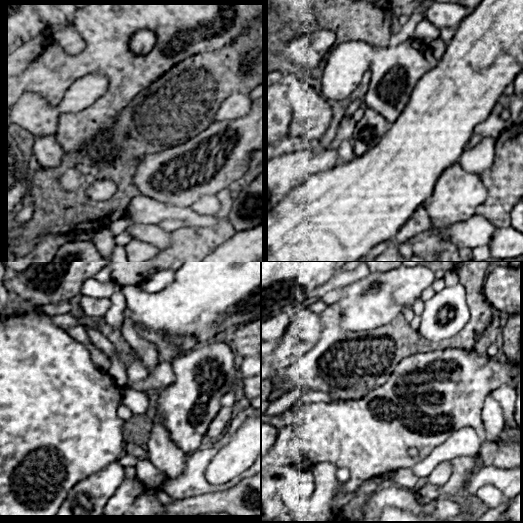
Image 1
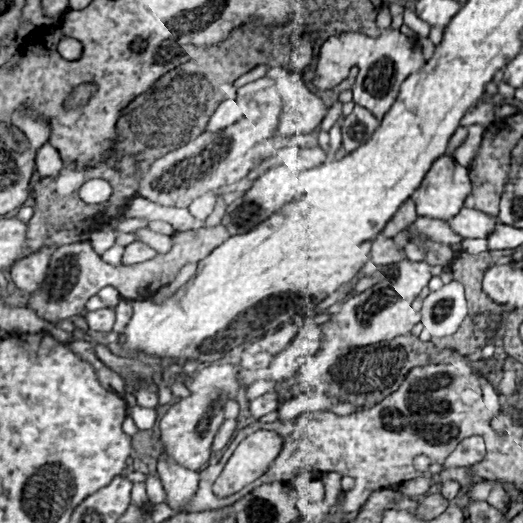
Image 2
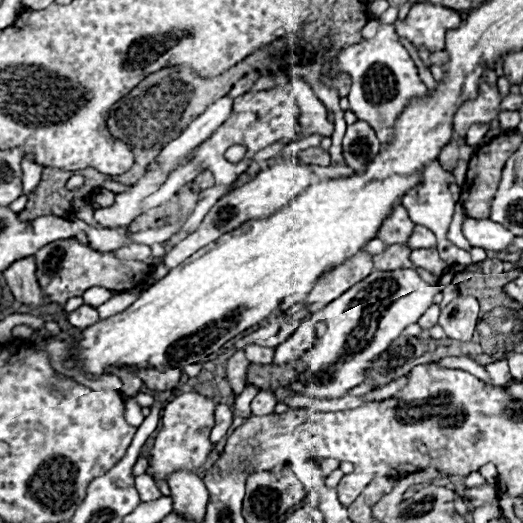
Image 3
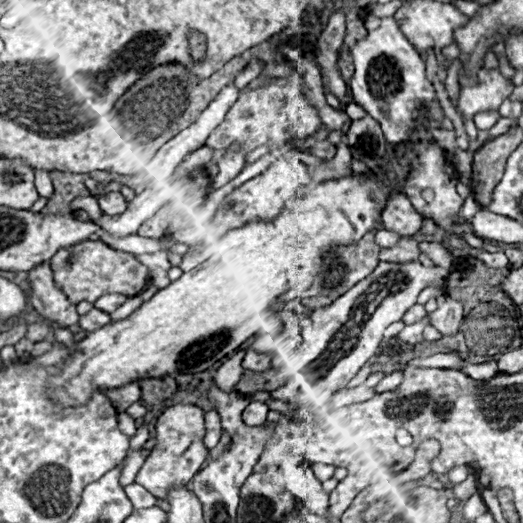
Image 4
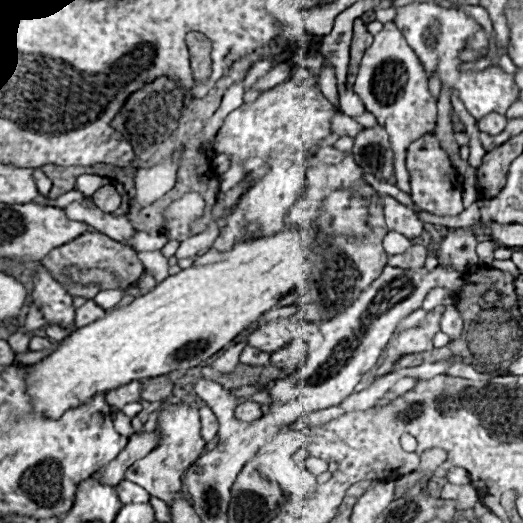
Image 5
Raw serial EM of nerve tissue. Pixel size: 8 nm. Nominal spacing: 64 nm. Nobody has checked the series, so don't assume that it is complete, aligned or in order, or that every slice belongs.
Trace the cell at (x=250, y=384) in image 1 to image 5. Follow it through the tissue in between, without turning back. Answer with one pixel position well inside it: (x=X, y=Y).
(x=250, y=412)

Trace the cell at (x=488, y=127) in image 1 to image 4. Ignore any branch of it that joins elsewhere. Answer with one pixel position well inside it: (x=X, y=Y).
(x=488, y=92)

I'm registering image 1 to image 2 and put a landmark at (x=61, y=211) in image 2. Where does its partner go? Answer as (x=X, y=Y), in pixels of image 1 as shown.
(x=62, y=208)

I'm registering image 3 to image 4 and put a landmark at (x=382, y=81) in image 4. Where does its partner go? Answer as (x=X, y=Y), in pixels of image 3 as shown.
(x=377, y=88)

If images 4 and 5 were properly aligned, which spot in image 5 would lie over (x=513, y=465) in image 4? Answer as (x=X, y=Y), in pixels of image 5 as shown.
(x=517, y=470)

